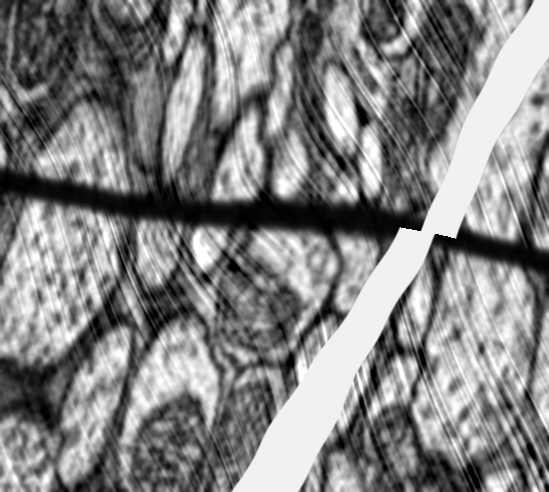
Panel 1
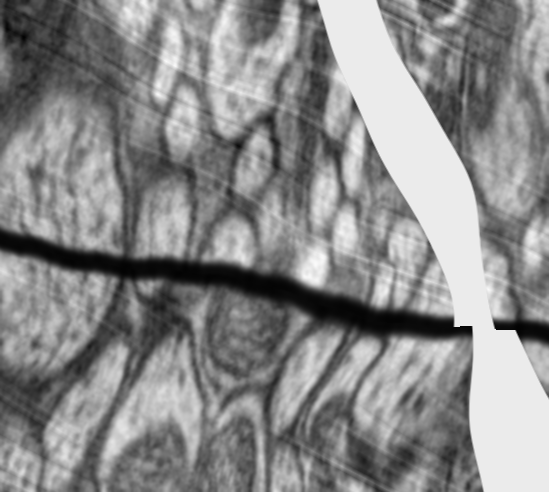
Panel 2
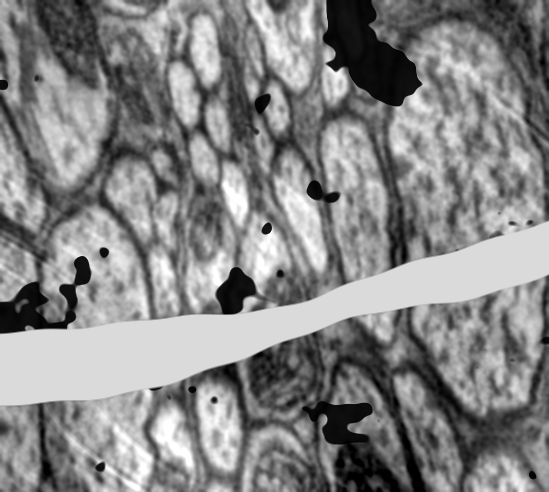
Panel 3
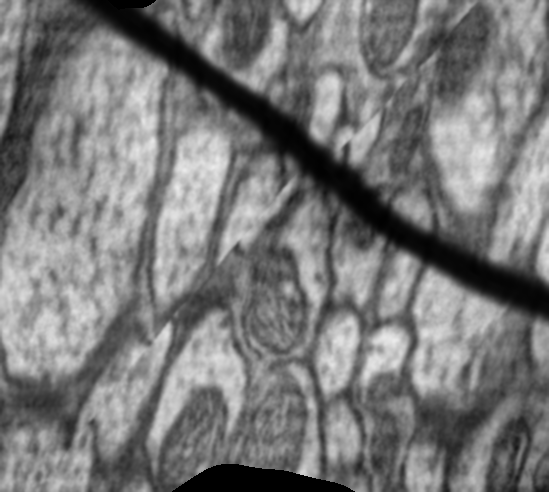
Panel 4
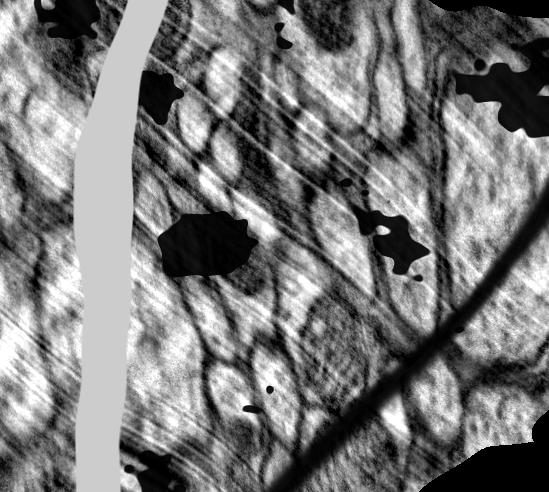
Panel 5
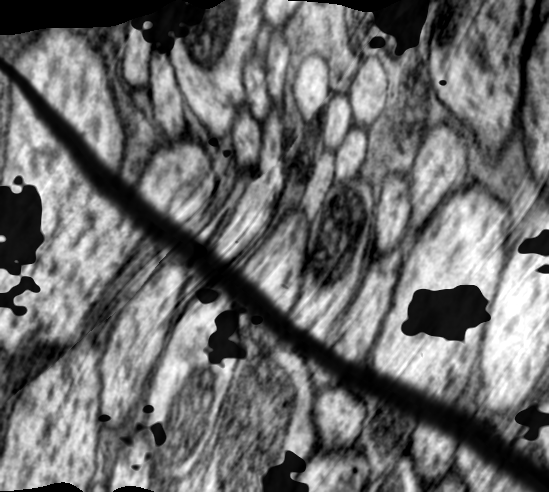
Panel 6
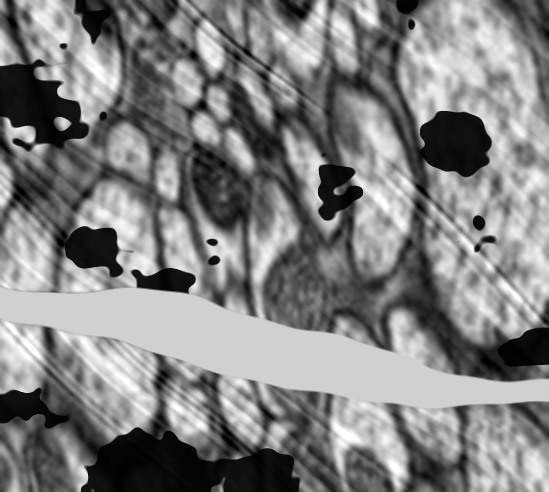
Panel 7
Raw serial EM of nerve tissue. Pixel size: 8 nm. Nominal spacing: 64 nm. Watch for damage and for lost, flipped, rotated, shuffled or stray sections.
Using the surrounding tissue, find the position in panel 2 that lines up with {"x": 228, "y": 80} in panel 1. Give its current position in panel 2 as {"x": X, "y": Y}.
{"x": 232, "y": 120}

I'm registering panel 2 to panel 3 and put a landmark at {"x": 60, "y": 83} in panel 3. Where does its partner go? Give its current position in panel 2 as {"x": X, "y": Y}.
{"x": 498, "y": 103}

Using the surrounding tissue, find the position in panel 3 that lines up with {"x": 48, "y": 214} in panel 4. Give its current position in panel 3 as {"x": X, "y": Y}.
{"x": 507, "y": 176}

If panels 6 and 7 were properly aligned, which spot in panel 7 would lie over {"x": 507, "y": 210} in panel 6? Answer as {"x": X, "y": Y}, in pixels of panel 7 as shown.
{"x": 72, "y": 209}

